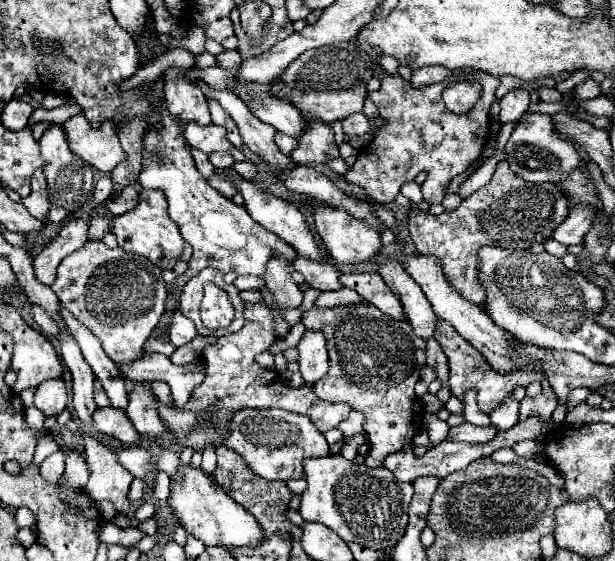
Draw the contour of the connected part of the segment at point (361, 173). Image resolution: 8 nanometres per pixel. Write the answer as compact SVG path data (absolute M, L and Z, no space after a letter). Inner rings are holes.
M478 72L469 78L480 80L484 92L478 104L462 116L450 112L444 106L440 94L446 84L442 82L418 90L404 82L398 74L388 74L382 78L380 90L368 94L368 98L372 98L372 102L378 106L378 112L388 122L388 126L378 132L378 140L372 140L368 148L358 154L356 162L348 168L344 178L362 186L368 196L376 198L376 202L390 204L394 196L400 193L404 182L414 180L418 172L426 172L426 182L422 188L424 200L430 204L440 204L450 180L464 172L482 154L490 136L490 106L496 98L494 92L500 86L500 80L486 72ZM398 178L400 184L396 184Z

